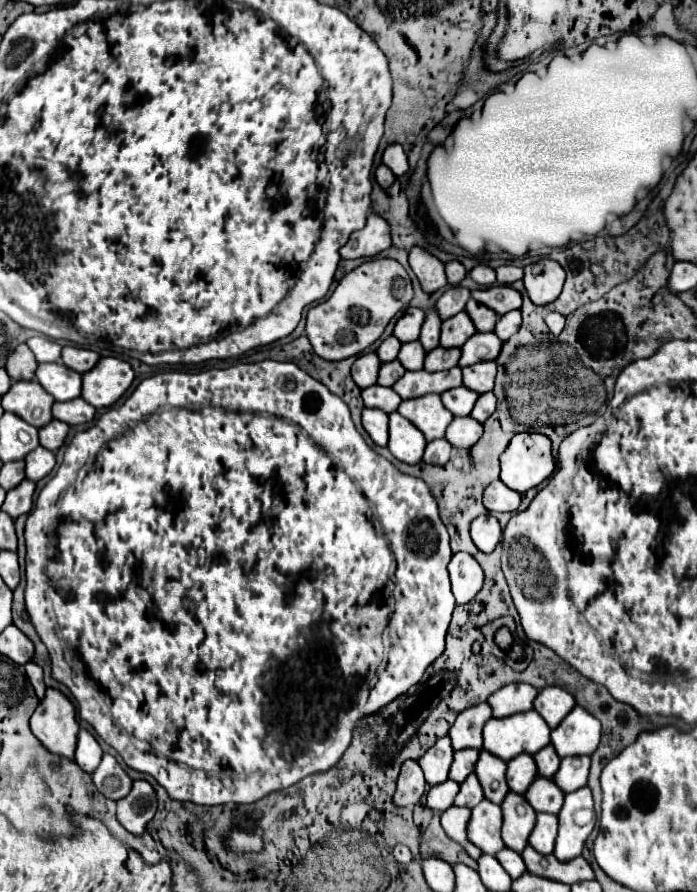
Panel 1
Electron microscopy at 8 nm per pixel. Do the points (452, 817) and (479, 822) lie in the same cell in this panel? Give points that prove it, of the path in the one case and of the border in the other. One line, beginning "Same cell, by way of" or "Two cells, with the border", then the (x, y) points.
Two cells, with the border (471, 809), (469, 823), (467, 824), (467, 836), (469, 842), (471, 842), (472, 845), (477, 846), (477, 848), (480, 848), (483, 854)

